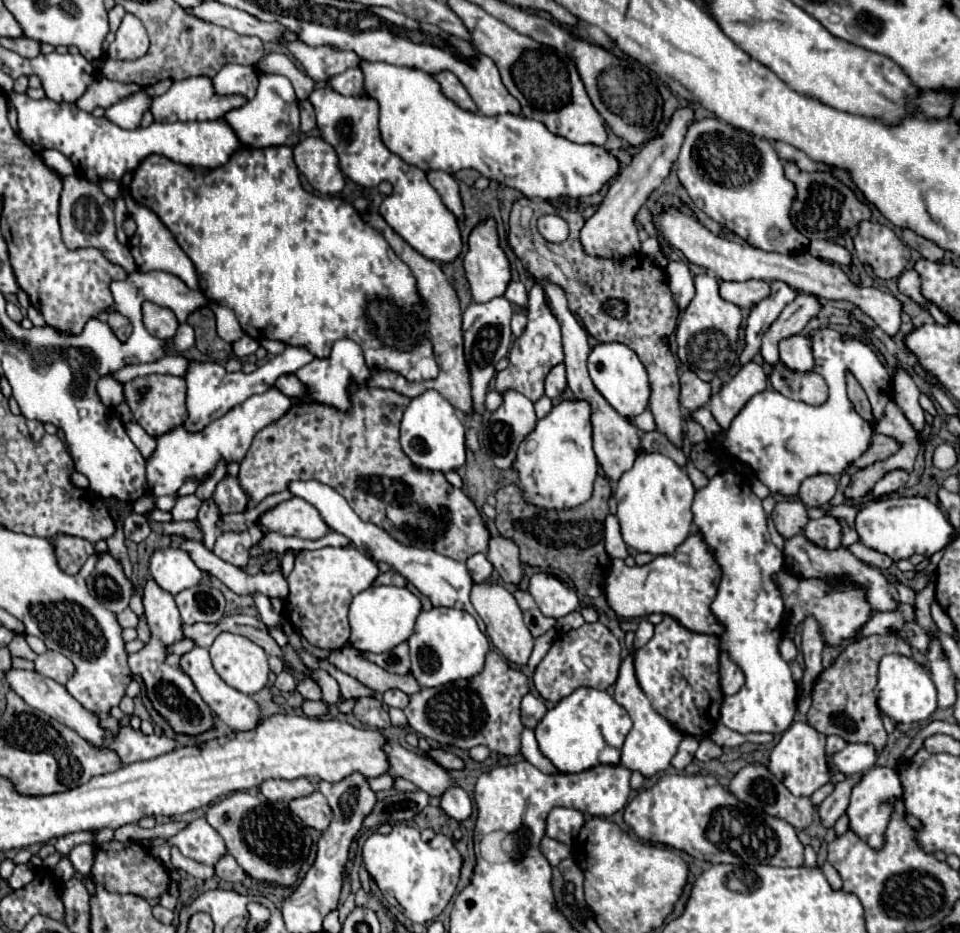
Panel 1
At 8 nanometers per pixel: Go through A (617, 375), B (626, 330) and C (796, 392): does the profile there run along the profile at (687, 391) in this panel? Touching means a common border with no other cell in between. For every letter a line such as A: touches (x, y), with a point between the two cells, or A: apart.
A: apart
B: touches (679, 391)
C: apart

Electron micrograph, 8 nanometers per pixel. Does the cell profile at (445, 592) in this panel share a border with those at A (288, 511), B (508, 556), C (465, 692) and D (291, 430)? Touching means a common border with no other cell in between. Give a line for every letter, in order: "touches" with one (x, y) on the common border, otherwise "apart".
A: touches (314, 508)
B: apart
C: apart
D: touches (373, 522)

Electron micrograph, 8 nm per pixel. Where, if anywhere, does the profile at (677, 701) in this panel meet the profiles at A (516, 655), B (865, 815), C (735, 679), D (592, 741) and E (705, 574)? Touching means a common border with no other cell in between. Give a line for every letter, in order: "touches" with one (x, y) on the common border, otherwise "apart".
A: apart
B: apart
C: touches (719, 675)
D: apart
E: touches (689, 628)

